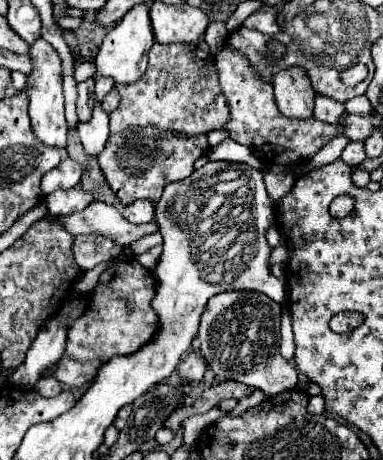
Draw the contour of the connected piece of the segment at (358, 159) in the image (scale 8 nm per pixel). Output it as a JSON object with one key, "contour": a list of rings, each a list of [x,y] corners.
{"contour":[[[350,142],[344,152],[342,152],[342,160],[348,164],[348,166],[358,166],[362,164],[366,158],[364,154],[364,142]]]}

